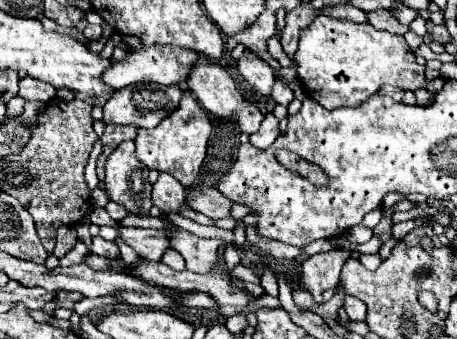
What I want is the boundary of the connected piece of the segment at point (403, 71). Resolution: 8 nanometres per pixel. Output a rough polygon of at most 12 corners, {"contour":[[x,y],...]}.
{"contour":[[317,16],[293,54],[327,110],[419,90],[403,36]]}

